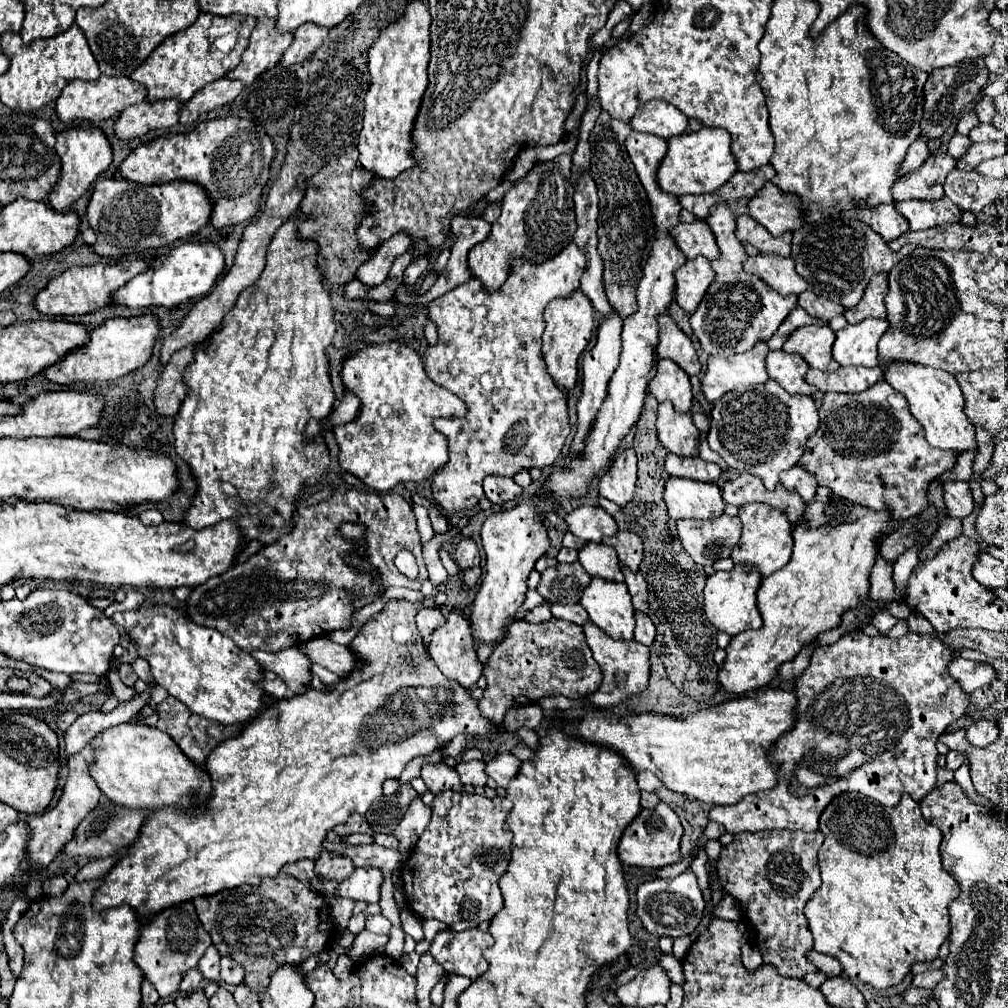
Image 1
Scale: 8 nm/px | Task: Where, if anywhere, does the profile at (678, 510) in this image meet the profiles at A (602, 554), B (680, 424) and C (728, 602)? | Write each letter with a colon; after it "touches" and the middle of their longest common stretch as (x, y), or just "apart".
A: apart
B: apart
C: apart

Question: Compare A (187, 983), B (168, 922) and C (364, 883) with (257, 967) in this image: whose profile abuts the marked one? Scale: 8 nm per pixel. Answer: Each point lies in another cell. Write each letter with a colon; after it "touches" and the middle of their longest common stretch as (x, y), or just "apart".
A: apart
B: touches (201, 922)
C: touches (324, 898)

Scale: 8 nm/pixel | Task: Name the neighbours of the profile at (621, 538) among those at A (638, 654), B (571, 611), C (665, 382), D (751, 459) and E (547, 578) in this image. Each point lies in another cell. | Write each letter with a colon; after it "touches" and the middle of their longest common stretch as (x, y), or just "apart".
A: apart
B: apart
C: apart
D: apart
E: apart

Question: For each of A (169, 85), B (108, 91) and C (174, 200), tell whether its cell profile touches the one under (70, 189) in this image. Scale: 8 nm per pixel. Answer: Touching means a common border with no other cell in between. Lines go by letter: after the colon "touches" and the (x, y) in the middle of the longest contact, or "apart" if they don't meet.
A: apart
B: touches (86, 122)
C: touches (94, 181)

